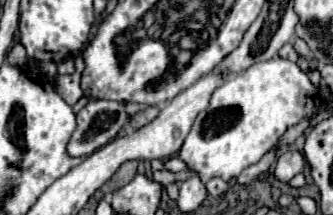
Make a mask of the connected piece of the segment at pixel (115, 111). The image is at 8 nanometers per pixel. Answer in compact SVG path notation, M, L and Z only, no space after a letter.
M90 100L78 114L78 128L70 138L68 154L88 156L100 146L106 146L128 124L130 114L124 102Z

